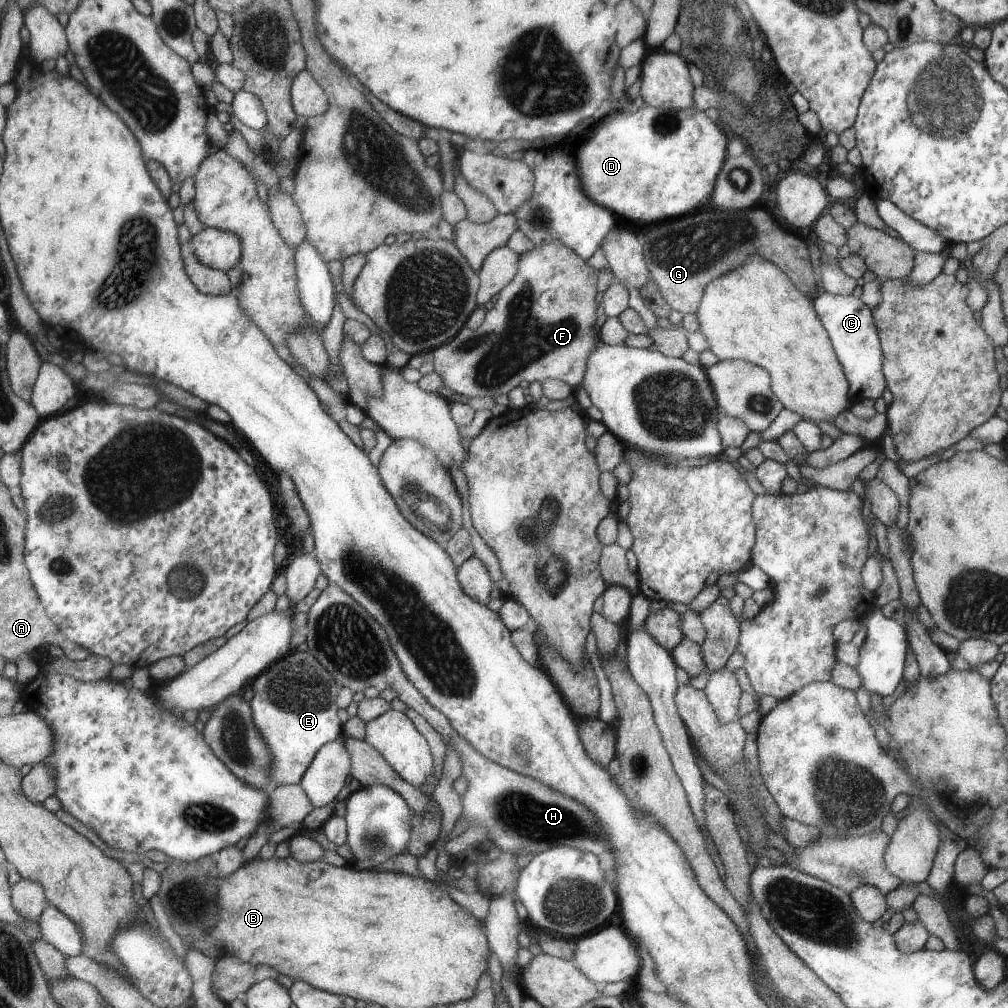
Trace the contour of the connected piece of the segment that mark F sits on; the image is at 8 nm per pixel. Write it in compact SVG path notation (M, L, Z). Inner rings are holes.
M556 241L535 245L532 250L523 252L519 256L517 275L498 293L500 297L492 309L485 314L485 319L482 321L482 324L476 330L469 329L467 325L464 325L463 329L460 330L455 337L452 337L446 344L440 345L429 353L434 370L442 377L444 385L464 397L476 398L488 396L488 398L495 399L499 394L508 394L510 390L519 386L522 380L527 380L531 383L534 381L542 382L546 379L558 379L576 388L582 384L587 372L587 358L602 345L599 336L600 329L595 326L596 318L598 318L598 306L596 306L596 302L594 302L594 300L596 300L596 294L598 294L598 292L596 292L596 269L590 268L590 266L582 260L582 257L575 253L575 250L566 246L565 243Z

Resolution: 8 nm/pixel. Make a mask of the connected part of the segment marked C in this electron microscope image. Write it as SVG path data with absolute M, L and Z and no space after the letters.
M824 291L816 296L816 312L823 321L831 341L834 343L839 361L846 371L850 383L851 402L872 399L882 396L876 394L878 390L884 392L884 378L882 378L882 349L880 348L879 327L876 326L874 311L866 306L862 299L853 295L835 295Z

